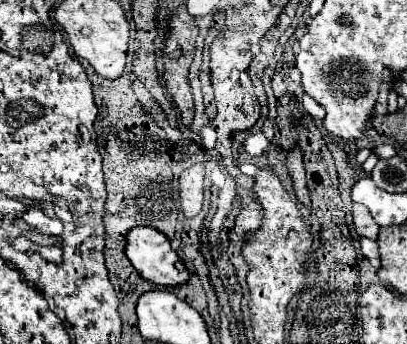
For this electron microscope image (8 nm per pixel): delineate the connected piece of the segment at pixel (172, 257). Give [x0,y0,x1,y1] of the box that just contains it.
[125,226,189,286]

